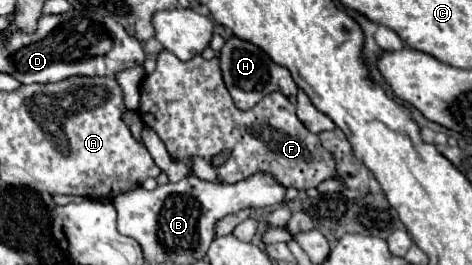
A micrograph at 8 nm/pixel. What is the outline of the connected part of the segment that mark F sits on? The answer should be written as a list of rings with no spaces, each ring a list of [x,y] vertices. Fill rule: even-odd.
[[[162,50],[158,54],[156,70],[148,76],[144,76],[140,84],[140,118],[160,136],[160,140],[166,144],[170,156],[178,158],[180,162],[186,162],[190,166],[190,156],[200,156],[210,162],[214,154],[218,154],[224,148],[232,150],[230,160],[216,168],[220,182],[224,184],[236,184],[244,178],[250,178],[250,174],[264,172],[272,174],[276,182],[282,186],[294,186],[296,190],[308,190],[312,186],[318,186],[322,180],[332,178],[334,172],[334,160],[332,156],[322,148],[316,134],[306,130],[306,126],[296,116],[296,106],[280,92],[272,92],[264,96],[254,108],[240,110],[234,106],[230,92],[224,86],[222,74],[220,74],[220,60],[214,56],[212,60],[206,60],[202,56],[196,56],[188,62],[178,60],[172,52]]]

